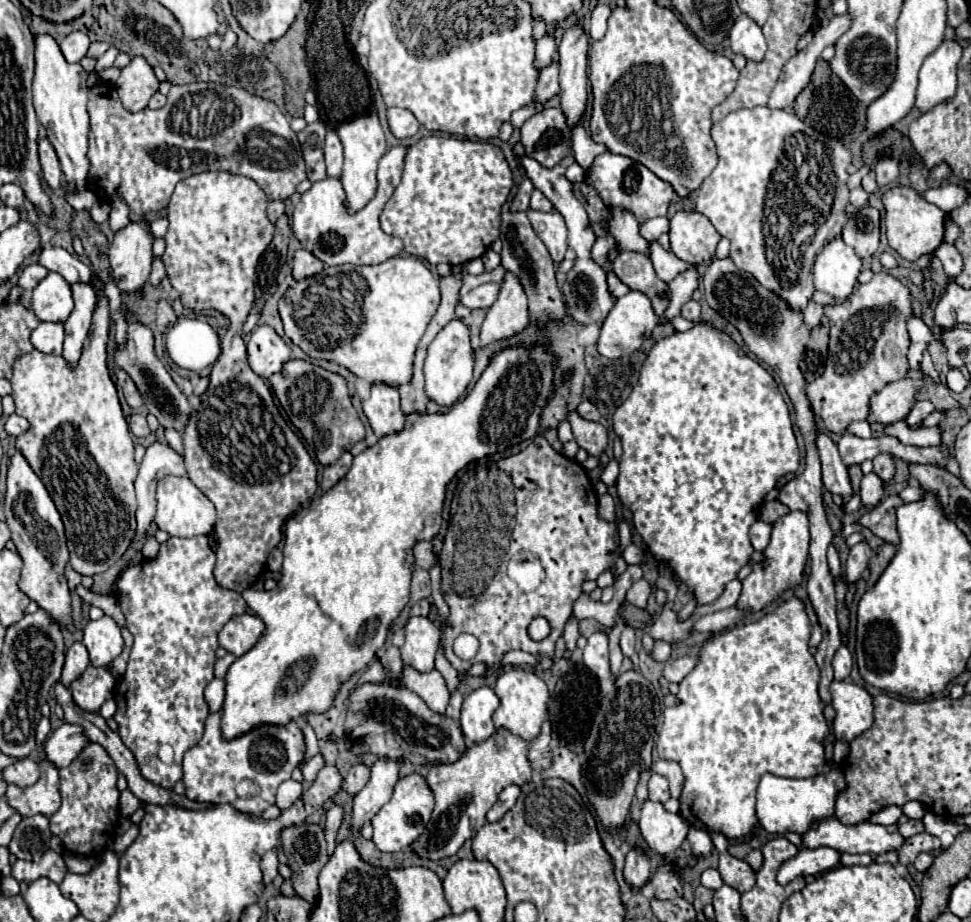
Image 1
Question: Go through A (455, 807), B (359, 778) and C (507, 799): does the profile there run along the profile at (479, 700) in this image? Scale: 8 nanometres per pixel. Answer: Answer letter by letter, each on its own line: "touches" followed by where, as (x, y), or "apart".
A: touches (484, 740)
B: apart
C: apart

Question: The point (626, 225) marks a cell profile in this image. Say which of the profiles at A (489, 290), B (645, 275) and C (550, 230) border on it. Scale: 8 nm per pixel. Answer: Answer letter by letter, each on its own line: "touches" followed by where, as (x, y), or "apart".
A: apart
B: touches (635, 251)
C: apart

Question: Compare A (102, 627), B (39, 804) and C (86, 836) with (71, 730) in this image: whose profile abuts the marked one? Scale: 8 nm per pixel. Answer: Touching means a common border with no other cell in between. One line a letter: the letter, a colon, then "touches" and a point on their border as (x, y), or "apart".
A: apart
B: touches (47, 759)
C: touches (75, 757)

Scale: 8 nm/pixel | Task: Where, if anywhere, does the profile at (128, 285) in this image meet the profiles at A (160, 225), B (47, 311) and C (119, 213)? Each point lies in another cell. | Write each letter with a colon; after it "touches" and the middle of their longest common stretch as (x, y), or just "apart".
A: touches (149, 232)
B: apart
C: touches (122, 228)

